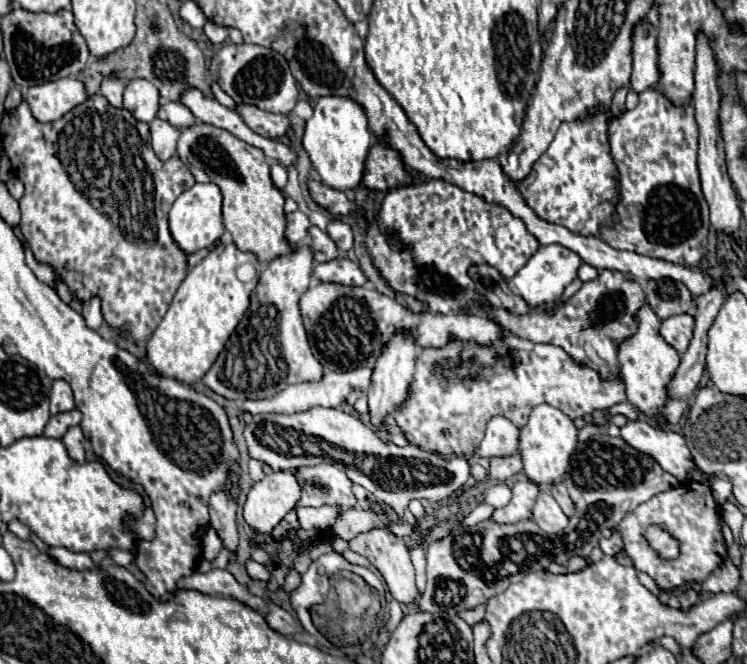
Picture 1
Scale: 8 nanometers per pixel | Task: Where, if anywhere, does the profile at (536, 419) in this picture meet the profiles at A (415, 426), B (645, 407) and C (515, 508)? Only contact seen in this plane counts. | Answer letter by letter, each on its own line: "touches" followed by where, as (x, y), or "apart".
A: touches (548, 404)
B: apart
C: touches (532, 482)

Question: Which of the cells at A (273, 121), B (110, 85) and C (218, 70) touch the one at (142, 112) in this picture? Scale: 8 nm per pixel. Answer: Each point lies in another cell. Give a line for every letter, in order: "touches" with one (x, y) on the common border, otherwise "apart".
A: apart
B: touches (123, 95)
C: apart

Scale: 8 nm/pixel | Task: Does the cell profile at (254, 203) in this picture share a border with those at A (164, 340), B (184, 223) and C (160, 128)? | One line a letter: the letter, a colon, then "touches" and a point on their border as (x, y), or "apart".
A: touches (246, 251)
B: touches (221, 199)
C: touches (177, 142)

